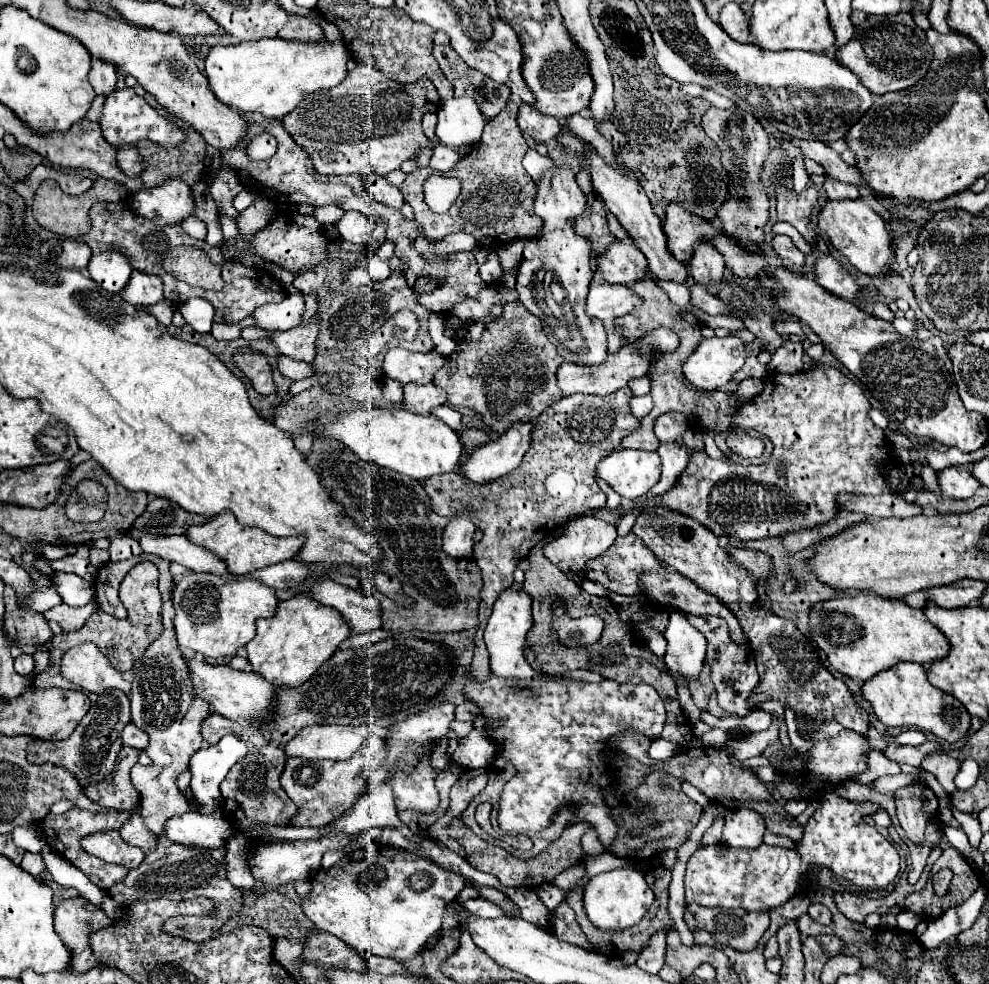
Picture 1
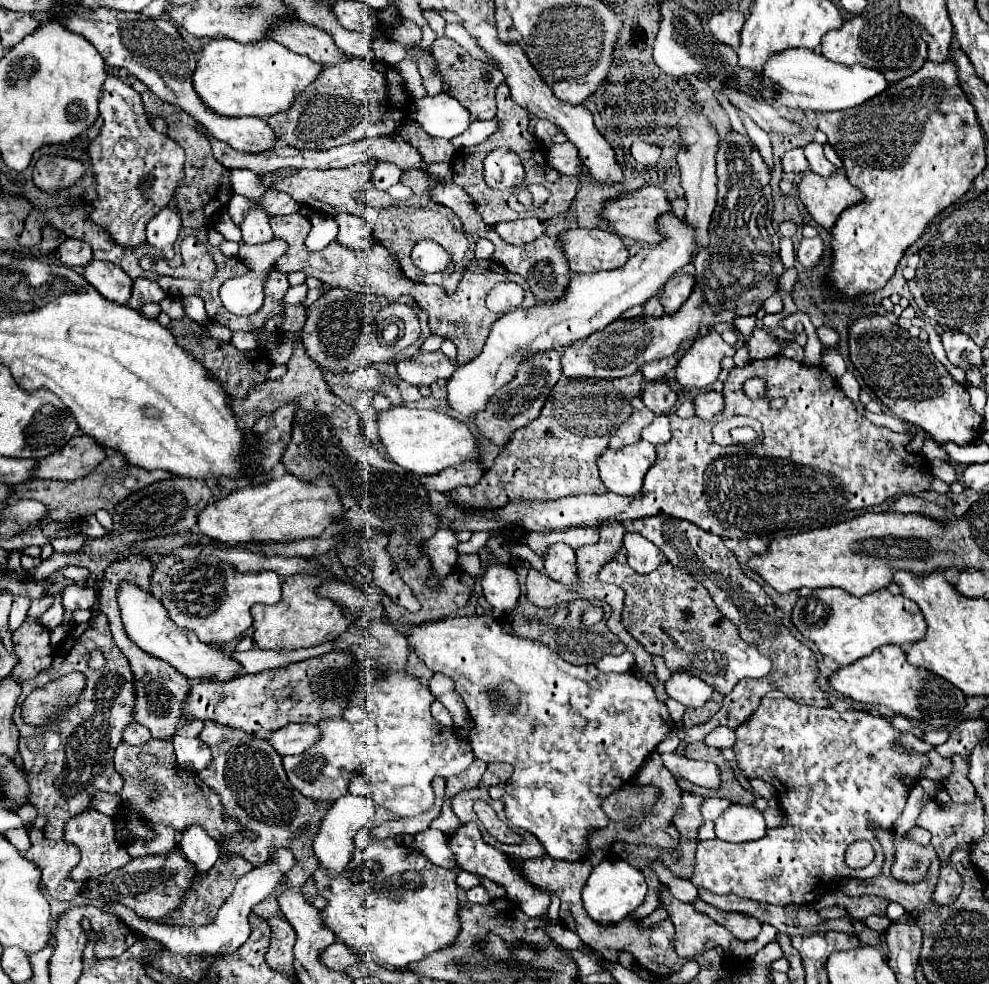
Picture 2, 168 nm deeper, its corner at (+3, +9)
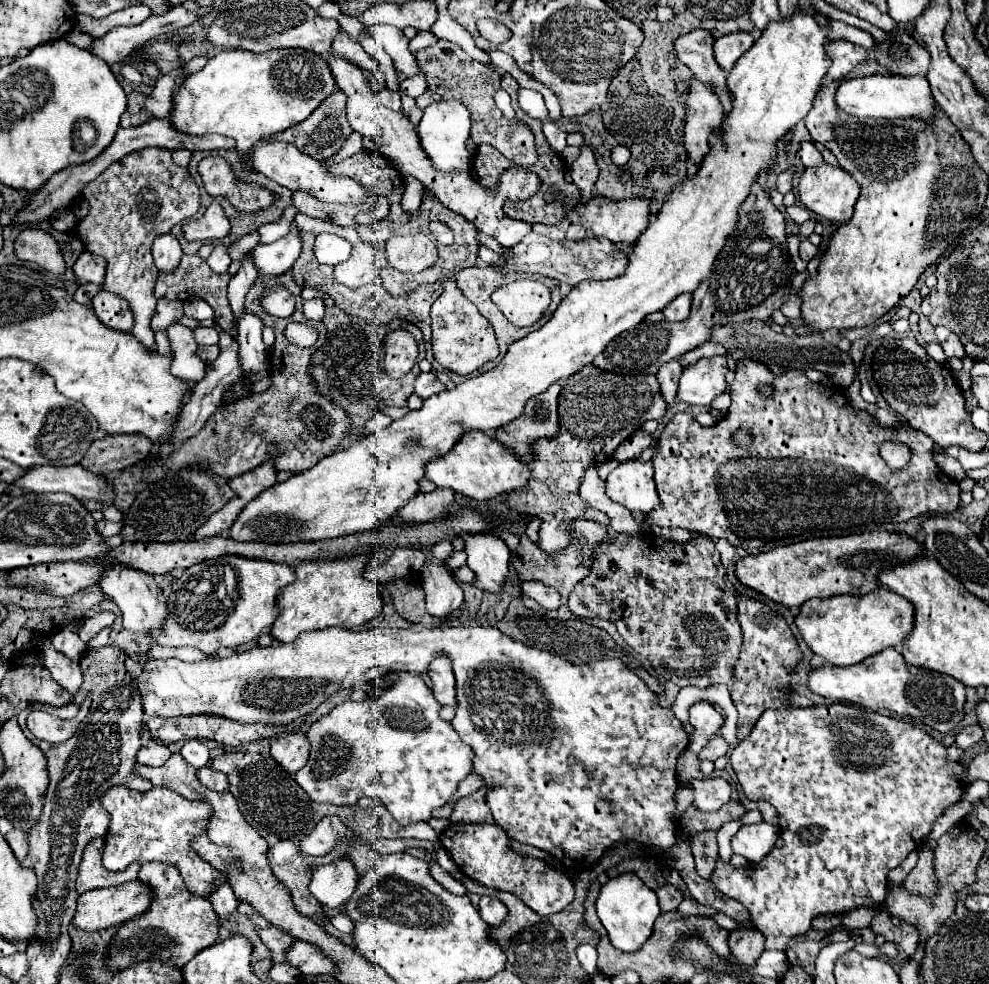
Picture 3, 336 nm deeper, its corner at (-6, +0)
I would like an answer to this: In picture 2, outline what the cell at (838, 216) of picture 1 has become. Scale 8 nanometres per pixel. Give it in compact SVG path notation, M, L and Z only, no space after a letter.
M806 171L798 183L798 191L812 219L828 231L846 207L862 201L858 187L850 185L846 175L840 171L830 175L830 179L822 179L820 175Z

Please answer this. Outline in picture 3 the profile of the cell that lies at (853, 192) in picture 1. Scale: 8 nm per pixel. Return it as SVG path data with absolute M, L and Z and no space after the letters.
M803 142L799 148L799 158L805 166L821 166L823 164L823 156L821 152L815 148L813 142Z

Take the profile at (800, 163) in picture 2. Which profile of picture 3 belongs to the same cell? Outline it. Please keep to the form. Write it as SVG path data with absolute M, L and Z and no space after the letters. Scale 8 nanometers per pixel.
M789 168L789 170L783 170L779 176L777 176L777 190L781 194L787 194L791 188L793 188L793 176L795 176L795 170Z

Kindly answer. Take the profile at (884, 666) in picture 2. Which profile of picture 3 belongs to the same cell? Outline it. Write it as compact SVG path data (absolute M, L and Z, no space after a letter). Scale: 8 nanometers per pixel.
M887 648L881 654L847 668L821 666L811 672L809 688L819 696L849 702L865 710L891 710L899 718L927 724L941 734L953 732L965 718L965 686L951 676L909 666L895 648Z

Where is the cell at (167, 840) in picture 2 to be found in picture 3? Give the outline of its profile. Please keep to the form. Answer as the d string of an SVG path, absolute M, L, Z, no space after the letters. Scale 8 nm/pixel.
M145 862L139 870L139 880L147 882L155 892L151 908L125 924L121 924L109 944L109 968L129 968L143 960L171 960L175 966L187 964L195 952L217 942L217 914L209 900L191 896L183 884L179 870L165 862Z

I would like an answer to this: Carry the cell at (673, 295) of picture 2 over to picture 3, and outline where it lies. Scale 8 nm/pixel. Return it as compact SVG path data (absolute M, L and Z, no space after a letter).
M691 294L677 296L671 304L667 304L667 308L663 308L665 320L681 322L681 320L685 320L689 316L689 308L691 308Z

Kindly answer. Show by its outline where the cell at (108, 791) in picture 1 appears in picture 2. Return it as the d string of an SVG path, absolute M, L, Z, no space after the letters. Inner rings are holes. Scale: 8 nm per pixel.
M150 739L142 747L132 747L128 743L120 743L116 747L114 755L114 765L118 773L126 779L124 789L120 793L120 799L140 811L146 819L158 823L158 825L168 825L172 827L178 835L186 827L202 827L208 831L208 835L218 843L220 847L220 859L230 857L232 853L222 845L228 837L238 835L244 839L254 839L254 831L246 831L236 819L230 819L224 815L222 801L218 799L218 793L210 791L202 779L198 779L198 773L188 773L178 767L178 761L172 751L172 741L170 739ZM138 753L150 753L156 757L156 763L144 763L140 761Z

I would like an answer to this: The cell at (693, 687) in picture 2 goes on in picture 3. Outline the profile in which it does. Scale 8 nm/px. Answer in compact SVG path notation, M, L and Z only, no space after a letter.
M707 700L697 702L689 708L689 722L695 728L695 736L689 744L689 750L699 754L701 748L709 742L709 738L723 726L723 716L715 710L715 706Z

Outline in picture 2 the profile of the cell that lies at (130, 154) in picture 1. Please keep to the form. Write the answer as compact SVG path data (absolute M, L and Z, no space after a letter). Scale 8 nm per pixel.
M108 75L100 99L104 127L88 145L98 197L92 201L90 221L104 227L108 237L122 247L138 247L146 241L146 225L160 209L170 205L184 179L184 151L168 135L154 131L144 113L140 93Z

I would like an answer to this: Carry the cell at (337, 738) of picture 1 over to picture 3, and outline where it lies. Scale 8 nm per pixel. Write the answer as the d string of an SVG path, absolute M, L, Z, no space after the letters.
M283 734L271 744L271 756L291 774L301 770L309 760L311 744L305 734Z

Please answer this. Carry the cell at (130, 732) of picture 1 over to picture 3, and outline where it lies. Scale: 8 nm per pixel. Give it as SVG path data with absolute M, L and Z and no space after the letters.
M149 738L137 752L137 762L145 764L145 766L161 766L165 764L165 760L171 756L169 748L155 738Z

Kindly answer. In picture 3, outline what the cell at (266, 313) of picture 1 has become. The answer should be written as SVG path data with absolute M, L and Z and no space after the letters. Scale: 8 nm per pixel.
M313 298L313 300L307 300L303 304L303 314L307 320L323 320L325 316L325 304L321 298Z

